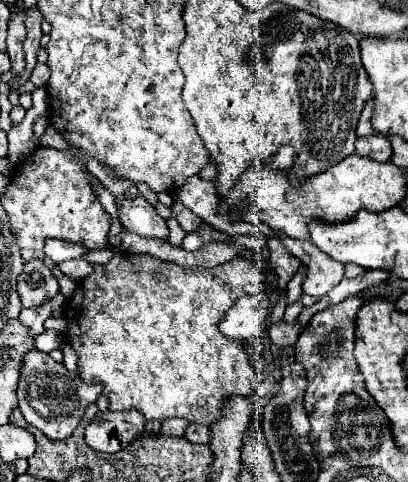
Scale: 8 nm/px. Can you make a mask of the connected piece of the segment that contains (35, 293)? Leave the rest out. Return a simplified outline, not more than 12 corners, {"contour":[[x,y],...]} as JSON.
{"contour":[[43,259],[19,273],[23,307],[53,299],[59,283]]}

